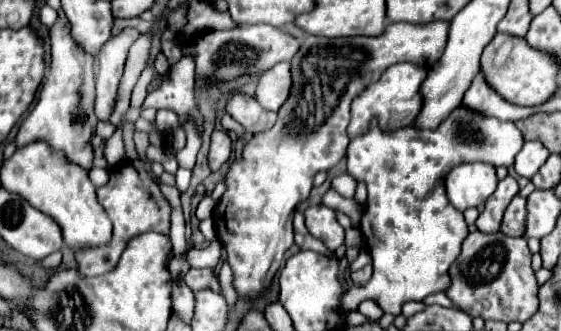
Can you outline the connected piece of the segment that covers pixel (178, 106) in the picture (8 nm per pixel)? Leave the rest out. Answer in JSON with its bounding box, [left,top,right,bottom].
[140,55,203,131]

